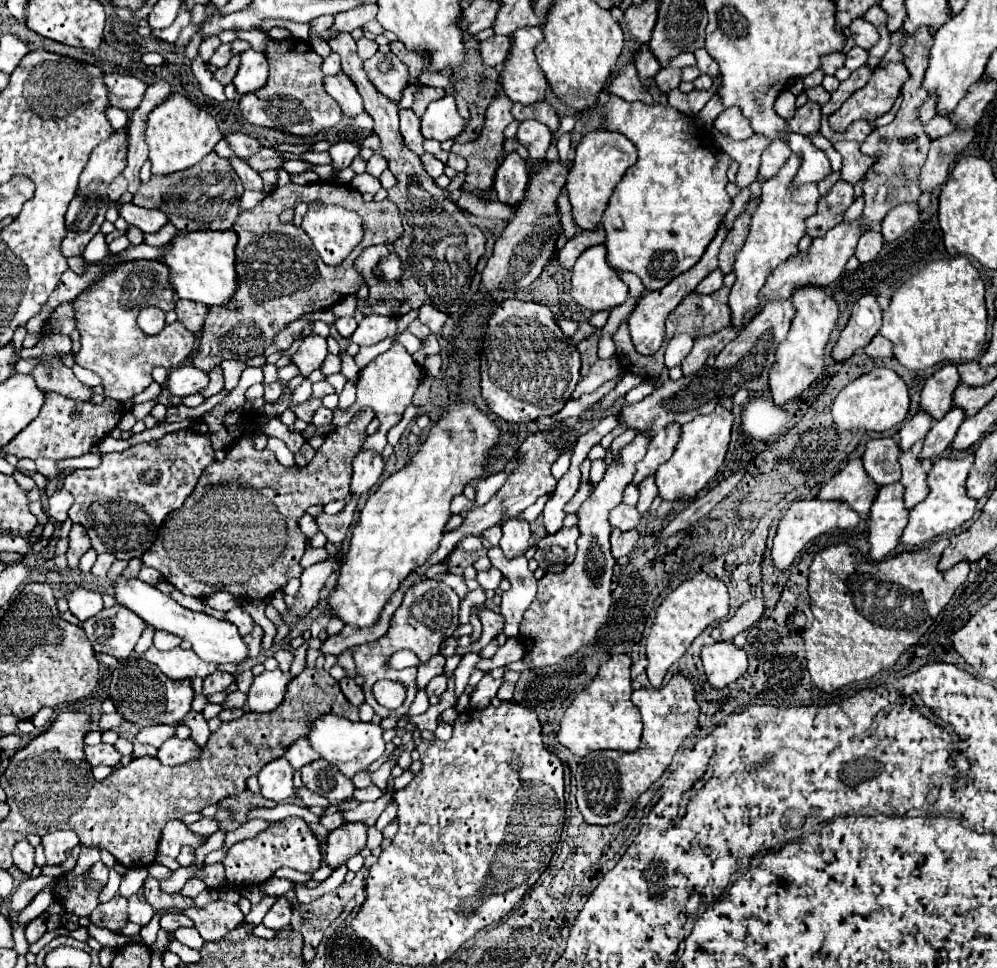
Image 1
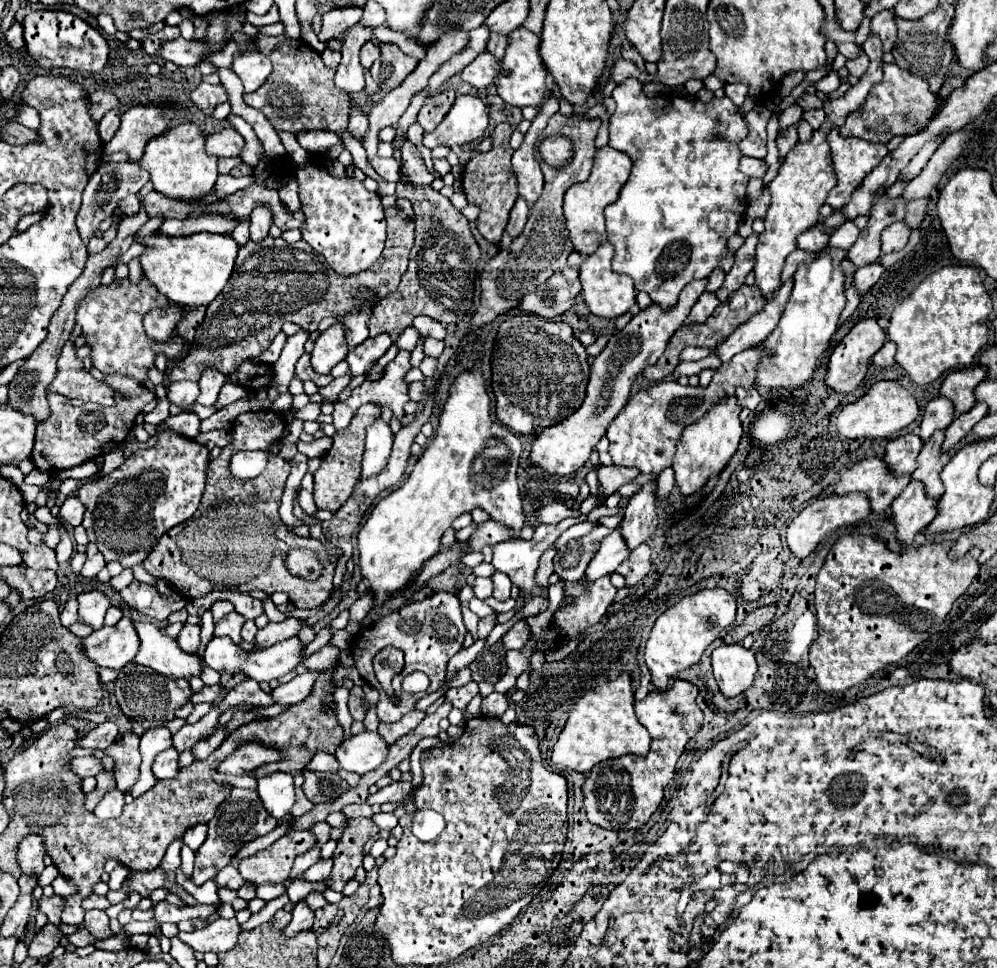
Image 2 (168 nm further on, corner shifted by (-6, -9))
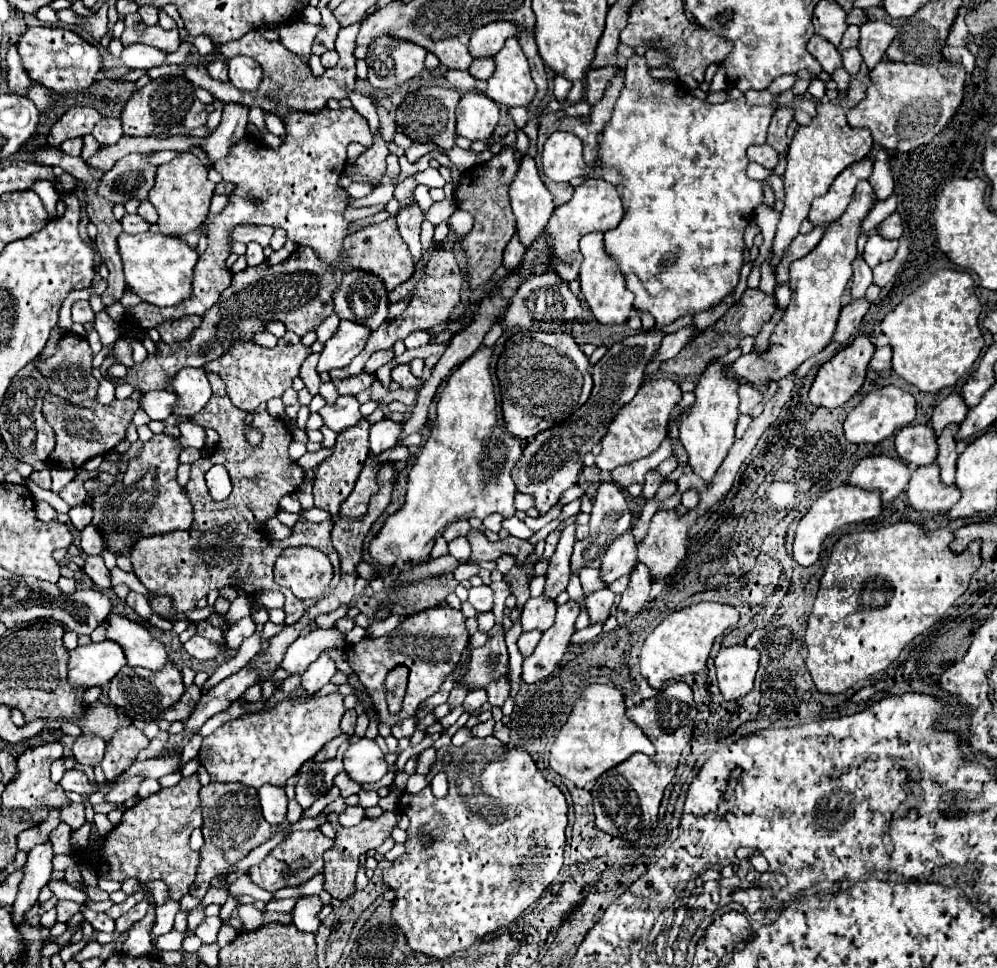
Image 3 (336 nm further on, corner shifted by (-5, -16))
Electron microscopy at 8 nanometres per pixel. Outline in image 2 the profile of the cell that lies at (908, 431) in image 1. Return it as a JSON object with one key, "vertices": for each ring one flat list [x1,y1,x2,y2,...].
{"vertices":[[936,397,926,405,922,423,920,423,920,439,922,443,926,443,934,431,944,431,954,419,954,409,952,409,952,401,948,401,946,397]]}

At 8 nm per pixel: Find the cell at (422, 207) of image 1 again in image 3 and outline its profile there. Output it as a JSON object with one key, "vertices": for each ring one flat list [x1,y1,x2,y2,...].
{"vertices":[[443,244,441,248,431,248,431,260,427,262,425,266,425,272,421,272,421,262,417,264,417,270,413,274,413,278,401,286,397,286,395,290,389,292,389,302,399,302,403,298,407,298,411,292,413,292,413,298,411,298,411,304,407,306,407,310,395,320,395,322,389,322,389,324,381,324,375,332,371,332,369,340,367,340,367,346,363,348,363,352,359,356,355,356,351,360,349,366,345,368,335,368,331,370,331,378,349,378,349,376,355,376,359,372,363,372,365,368,365,360,377,352,377,350,389,350,393,348,393,344,397,340,405,340,407,334,415,332,415,330,429,330,433,326,439,326,439,324,445,324,445,320,449,318,449,314,455,310,455,306,459,304,459,292,461,292,461,284,463,284,463,276,459,272,459,266,455,262,455,254,451,250,451,244]]}

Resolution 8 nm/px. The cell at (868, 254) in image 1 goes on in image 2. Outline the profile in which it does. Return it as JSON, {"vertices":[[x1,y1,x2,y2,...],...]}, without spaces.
{"vertices":[[874,261,874,265,864,265,864,267,860,267,860,269,856,271,856,275,854,275,854,281,856,281,856,287,858,287,860,295,864,295,864,293,880,279,882,273,884,273,884,267,882,267,880,261]]}

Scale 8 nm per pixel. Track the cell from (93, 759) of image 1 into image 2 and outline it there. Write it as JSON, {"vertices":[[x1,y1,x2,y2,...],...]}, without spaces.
{"vertices":[[76,757,72,759,72,771,76,775,80,775,82,779,84,777,96,777,98,773,104,771,104,765,102,765,102,759,100,757]]}

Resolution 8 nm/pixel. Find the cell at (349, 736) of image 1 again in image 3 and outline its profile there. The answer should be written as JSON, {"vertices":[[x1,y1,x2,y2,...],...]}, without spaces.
{"vertices":[[361,738,359,742,351,744,343,754,343,764,349,778,357,784,377,782,387,774,385,754,377,742,369,738]]}

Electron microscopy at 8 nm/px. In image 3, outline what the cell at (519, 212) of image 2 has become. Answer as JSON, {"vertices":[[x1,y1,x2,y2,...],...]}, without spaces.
{"vertices":[[513,238,513,240,507,244,507,248,505,248,503,266,505,266,509,272,519,272,519,264,521,264,521,260,523,260,523,252,525,252,523,244,521,244,517,238]]}

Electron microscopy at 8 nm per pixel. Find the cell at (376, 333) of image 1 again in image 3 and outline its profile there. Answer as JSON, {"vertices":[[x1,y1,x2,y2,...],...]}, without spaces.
{"vertices":[[381,350,381,352,373,352,371,354,371,358,367,360,367,364,365,364,365,372,375,372,377,368,381,368,381,366,385,366,387,362,391,362,391,358,393,358,395,354,393,354,393,350]]}

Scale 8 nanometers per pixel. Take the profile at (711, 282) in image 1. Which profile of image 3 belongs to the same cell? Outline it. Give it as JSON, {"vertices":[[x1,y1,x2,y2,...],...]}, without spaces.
{"vertices":[[689,326,677,330,675,334,663,336,663,342,661,342,657,354,653,356,653,360,657,360,657,362,665,362,665,360,677,356,679,350,691,340,691,336,693,336,693,328,689,328]]}

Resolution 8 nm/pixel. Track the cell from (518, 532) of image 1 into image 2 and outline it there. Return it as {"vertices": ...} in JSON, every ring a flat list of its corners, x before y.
{"vertices":[[478,371,456,377,440,425,430,441,408,481,378,501,358,533,360,573,376,603,388,601,406,587,422,563,440,551,442,533,456,517,470,513,472,507,480,505,490,519,512,531,512,539,520,539,526,523,516,483,522,443,508,427,490,419,490,399]]}

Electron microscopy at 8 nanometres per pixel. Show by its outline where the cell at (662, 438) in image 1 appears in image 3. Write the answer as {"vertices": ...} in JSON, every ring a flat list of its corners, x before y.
{"vertices":[[627,530,623,536,615,540,615,544,611,544,611,548,603,556,603,562,599,566,603,582,611,584,623,574,629,574,635,562,637,562,637,544,633,540,631,530]]}

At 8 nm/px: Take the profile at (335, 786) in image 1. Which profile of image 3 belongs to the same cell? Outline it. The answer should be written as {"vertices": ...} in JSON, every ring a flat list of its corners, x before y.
{"vertices":[[341,756,317,762,309,772,299,774,299,780,295,784,295,800,299,802,299,806,309,808,317,798,321,798,333,786,333,778,339,772,343,772]]}

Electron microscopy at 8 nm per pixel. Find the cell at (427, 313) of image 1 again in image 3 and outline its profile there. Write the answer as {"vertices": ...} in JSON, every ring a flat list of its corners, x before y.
{"vertices":[[417,330,417,332,411,332,409,336,407,336,407,340,403,340,405,342,405,346,407,348,419,348,419,346,425,346,427,342,429,342,429,334,427,332,423,332,423,330]]}

